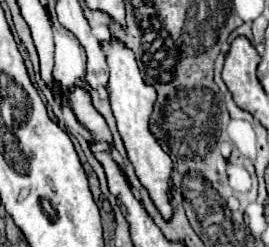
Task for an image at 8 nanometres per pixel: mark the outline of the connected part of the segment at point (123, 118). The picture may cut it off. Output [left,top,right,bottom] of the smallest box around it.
[102,41,174,221]

